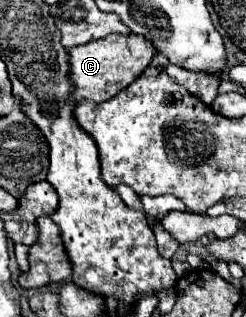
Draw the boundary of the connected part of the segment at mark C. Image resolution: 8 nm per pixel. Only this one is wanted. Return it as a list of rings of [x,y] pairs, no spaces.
[[[110,34],[102,40],[70,48],[70,80],[76,100],[104,102],[132,84],[158,54],[158,48],[140,34]]]

